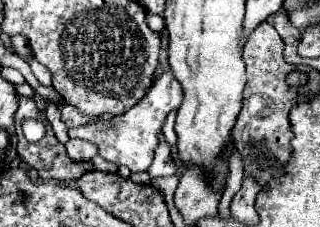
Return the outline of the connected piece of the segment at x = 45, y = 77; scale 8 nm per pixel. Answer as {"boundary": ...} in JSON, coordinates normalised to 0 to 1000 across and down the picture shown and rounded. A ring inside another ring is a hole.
{"boundary":[[[91,269],[91,286],[97,286],[97,304],[103,304],[103,322],[109,322],[109,339],[128,357],[128,374],[159,374],[159,322],[153,322],[153,304],[141,304],[122,269]]]}

